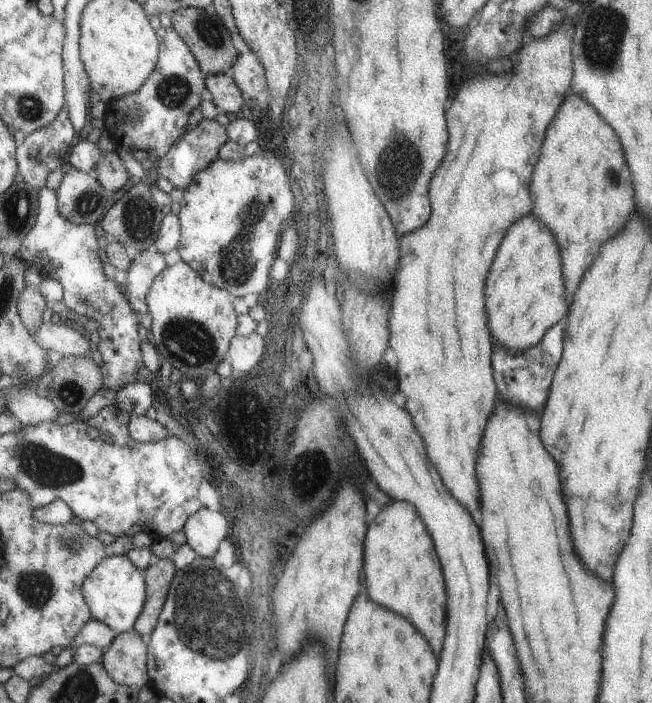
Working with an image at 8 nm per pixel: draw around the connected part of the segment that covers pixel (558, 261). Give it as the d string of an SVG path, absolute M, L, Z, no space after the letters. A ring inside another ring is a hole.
M534 216L512 226L512 234L504 238L504 246L496 254L496 266L488 274L488 326L492 326L496 343L508 350L526 350L536 345L548 328L562 325L566 319L563 256L555 235L548 230Z

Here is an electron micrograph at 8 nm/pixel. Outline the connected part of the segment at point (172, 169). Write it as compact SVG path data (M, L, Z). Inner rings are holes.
M203 118L192 130L183 132L179 140L171 149L156 162L156 174L158 177L170 180L176 188L186 190L200 170L204 170L212 161L219 158L219 150L229 140L226 136L226 128L220 126L216 120Z

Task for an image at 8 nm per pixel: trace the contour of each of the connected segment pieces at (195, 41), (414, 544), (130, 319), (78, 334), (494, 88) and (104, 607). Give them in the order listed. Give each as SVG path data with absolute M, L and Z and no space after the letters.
M207 6L204 10L199 8L181 8L171 15L171 26L184 39L190 47L192 54L199 59L199 65L208 75L229 73L232 64L235 64L236 48L232 42L232 34L227 26L224 26L223 19L218 16L213 6Z
M392 502L368 524L367 562L364 565L366 594L372 602L408 618L432 642L432 650L440 656L447 632L446 584L434 544L408 502Z
M47 187L39 189L36 223L22 240L18 256L25 263L37 266L43 277L59 280L63 288L64 304L76 314L82 314L98 324L100 342L97 349L102 356L99 367L103 373L104 387L121 389L129 383L145 380L147 368L138 336L140 314L130 306L120 285L104 276L104 266L98 255L100 246L95 225L77 225L66 220L58 210L56 193Z
M65 321L62 323L43 322L34 333L34 337L40 348L45 348L60 357L90 357L91 350L96 345L89 340L79 326Z
M564 22L564 26L560 24L552 34L548 34L542 40L532 40L532 44L524 46L524 50L520 50L518 58L520 62L516 64L514 76L486 76L486 78L474 78L470 82L466 82L460 92L454 96L452 100L452 110L448 110L448 130L452 130L452 142L448 142L448 158L444 158L444 166L440 166L440 174L436 174L436 182L432 182L432 206L436 206L436 214L432 214L432 222L428 222L428 226L424 226L424 230L414 230L412 234L404 236L404 266L400 266L400 286L398 284L398 274L394 276L394 288L396 288L396 300L391 302L392 312L392 334L389 337L388 346L392 346L392 350L398 356L398 386L406 396L406 410L408 414L412 414L412 418L416 418L416 430L420 430L420 436L424 438L424 444L428 446L428 458L432 464L436 466L436 470L443 478L444 486L448 490L452 490L452 496L468 510L478 510L480 508L480 484L476 478L476 460L478 460L478 452L480 452L480 442L484 437L484 430L487 430L488 418L492 416L492 412L496 409L498 402L499 388L495 382L494 370L492 370L492 344L490 344L490 334L488 334L488 326L486 326L486 310L484 310L484 280L486 274L490 270L490 264L494 260L494 254L502 242L502 238L506 236L508 228L518 222L522 216L530 214L532 210L532 200L528 196L528 186L530 186L530 174L534 170L534 164L538 162L540 156L540 146L544 140L544 134L552 122L552 118L556 116L560 104L564 102L564 92L570 86L572 80L572 56L570 56L570 44L572 40L566 36L566 30L570 30L570 24Z
M126 554L108 556L92 569L90 576L83 582L83 597L91 607L94 618L120 634L133 629L143 612L147 602L146 576Z

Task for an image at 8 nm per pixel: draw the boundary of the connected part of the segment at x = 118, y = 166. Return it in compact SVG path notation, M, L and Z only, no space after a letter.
M115 151L103 152L94 168L100 184L108 187L113 193L120 192L120 189L130 178L130 174L124 165L124 161Z

